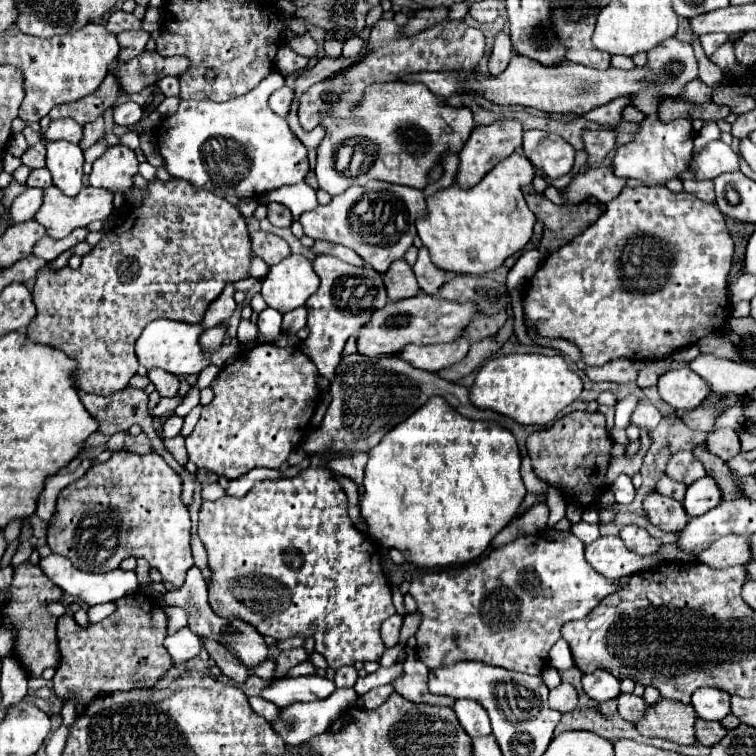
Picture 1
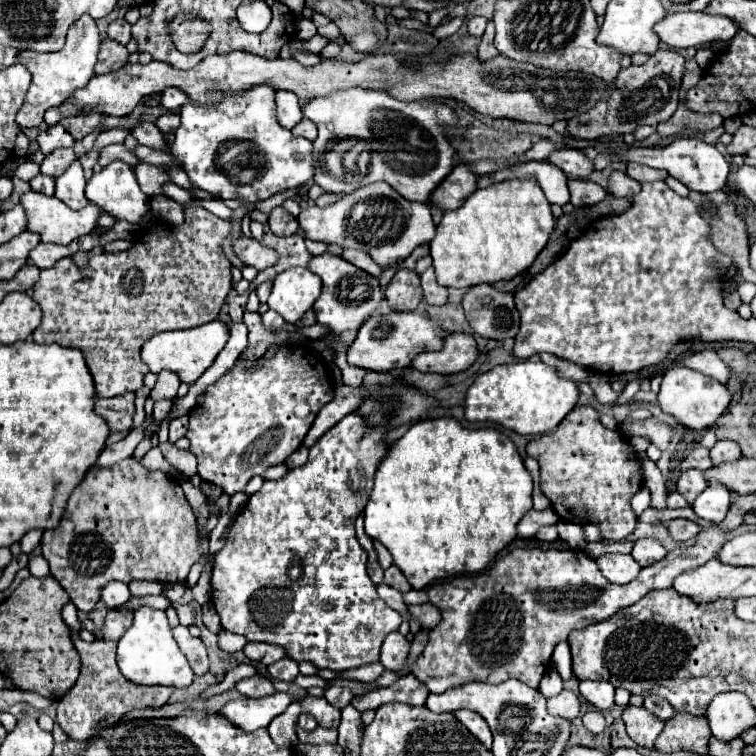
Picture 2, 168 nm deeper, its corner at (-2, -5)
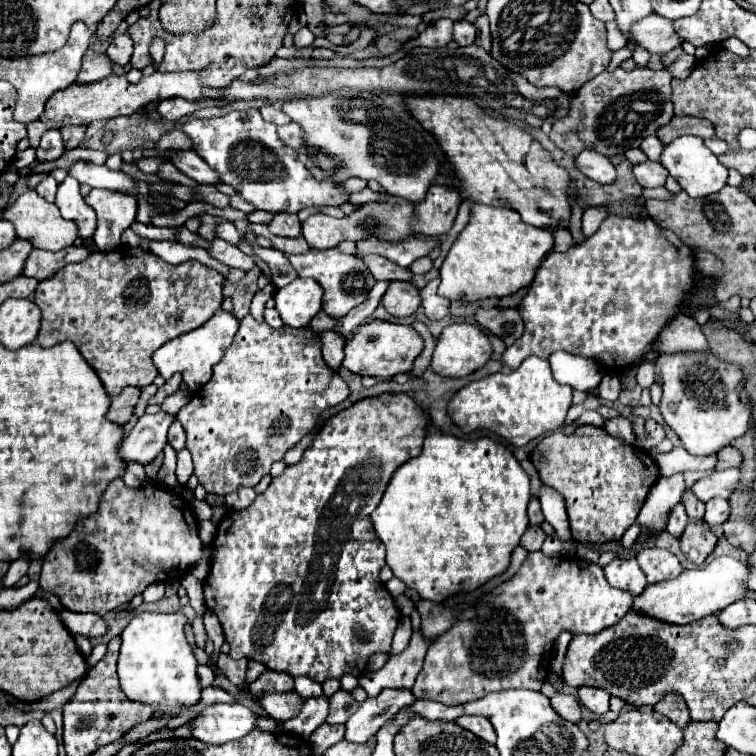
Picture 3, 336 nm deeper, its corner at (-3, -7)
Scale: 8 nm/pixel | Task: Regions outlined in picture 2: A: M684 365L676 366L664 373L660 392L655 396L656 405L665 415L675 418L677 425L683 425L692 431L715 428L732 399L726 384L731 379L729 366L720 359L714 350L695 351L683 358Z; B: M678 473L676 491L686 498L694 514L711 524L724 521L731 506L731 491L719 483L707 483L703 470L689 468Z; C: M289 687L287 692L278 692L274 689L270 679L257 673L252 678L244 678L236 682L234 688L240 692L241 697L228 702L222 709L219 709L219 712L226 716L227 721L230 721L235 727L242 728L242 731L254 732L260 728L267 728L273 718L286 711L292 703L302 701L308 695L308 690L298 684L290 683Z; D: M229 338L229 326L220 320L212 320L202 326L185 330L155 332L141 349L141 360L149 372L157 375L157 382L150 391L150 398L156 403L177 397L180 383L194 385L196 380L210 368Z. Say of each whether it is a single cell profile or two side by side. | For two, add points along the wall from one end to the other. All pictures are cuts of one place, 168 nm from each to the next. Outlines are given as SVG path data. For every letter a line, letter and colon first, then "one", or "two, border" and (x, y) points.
A: two, border (682, 365), (700, 371), (705, 375), (710, 375), (725, 385)
B: two, border (709, 485), (699, 494), (691, 504)
C: two, border (276, 691), (257, 697), (241, 697)
D: two, border (157, 375), (163, 369), (168, 369), (173, 371), (181, 381)

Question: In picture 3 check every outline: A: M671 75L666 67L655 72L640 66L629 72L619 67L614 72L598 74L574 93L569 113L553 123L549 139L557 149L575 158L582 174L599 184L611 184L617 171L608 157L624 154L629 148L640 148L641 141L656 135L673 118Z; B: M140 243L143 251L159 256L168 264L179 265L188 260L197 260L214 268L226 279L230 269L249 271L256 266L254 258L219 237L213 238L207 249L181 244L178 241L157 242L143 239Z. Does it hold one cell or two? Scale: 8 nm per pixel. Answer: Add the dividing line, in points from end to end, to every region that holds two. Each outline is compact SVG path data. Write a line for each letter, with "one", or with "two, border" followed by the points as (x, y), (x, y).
A: two, border (607, 157), (594, 149), (584, 149), (575, 158)
B: two, border (206, 249), (217, 262), (230, 268)

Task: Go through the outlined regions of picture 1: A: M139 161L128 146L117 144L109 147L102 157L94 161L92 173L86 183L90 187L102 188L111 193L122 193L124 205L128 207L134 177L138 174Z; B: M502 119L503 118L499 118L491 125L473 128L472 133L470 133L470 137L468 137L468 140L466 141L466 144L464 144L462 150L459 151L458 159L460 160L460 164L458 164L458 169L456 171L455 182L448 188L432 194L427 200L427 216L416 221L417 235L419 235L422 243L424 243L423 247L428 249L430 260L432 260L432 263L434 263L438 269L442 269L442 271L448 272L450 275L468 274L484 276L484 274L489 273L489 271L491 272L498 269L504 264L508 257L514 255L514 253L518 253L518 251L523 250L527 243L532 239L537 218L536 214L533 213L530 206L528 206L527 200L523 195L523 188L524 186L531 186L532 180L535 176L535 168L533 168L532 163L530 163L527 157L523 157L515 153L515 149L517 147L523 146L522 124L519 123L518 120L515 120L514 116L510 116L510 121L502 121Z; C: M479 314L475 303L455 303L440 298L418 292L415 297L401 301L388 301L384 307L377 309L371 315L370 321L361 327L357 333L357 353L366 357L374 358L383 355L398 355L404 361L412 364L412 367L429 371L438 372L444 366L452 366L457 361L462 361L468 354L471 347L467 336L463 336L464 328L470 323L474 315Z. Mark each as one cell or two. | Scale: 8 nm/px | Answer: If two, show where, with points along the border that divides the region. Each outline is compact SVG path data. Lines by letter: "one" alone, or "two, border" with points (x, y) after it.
A: one
B: two, border (514, 152), (500, 160), (470, 188), (462, 188), (455, 182)
C: two, border (462, 336), (460, 335), (446, 343), (410, 343), (397, 354)

